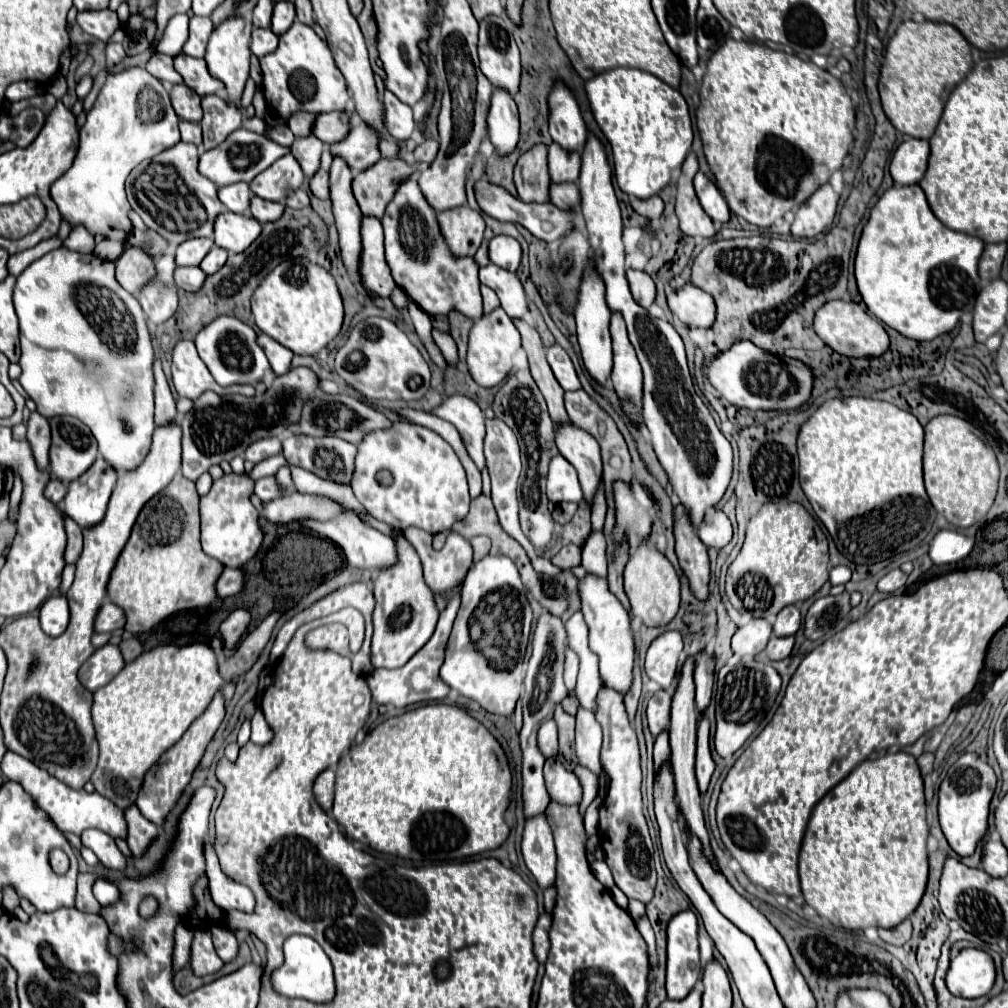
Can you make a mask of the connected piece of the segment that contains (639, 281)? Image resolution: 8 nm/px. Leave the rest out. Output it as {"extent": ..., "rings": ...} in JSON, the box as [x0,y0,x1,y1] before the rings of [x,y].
{"extent":[626,270,656,308],"rings":[[[628,270],[626,276],[628,276],[628,282],[630,282],[630,290],[634,294],[634,300],[640,306],[650,308],[654,304],[654,300],[656,300],[654,280],[646,272],[640,272],[640,270]]]}

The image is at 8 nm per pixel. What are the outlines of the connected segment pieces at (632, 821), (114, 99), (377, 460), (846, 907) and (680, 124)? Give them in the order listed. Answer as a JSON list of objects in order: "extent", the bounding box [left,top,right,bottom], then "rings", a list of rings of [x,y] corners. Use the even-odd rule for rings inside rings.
[{"extent":[596,690,656,904],"rings":[[[600,690],[596,720],[604,730],[604,744],[600,752],[602,766],[610,776],[610,786],[606,800],[600,808],[598,838],[606,854],[606,864],[614,874],[616,886],[628,896],[636,898],[642,904],[648,904],[654,896],[656,886],[656,868],[654,868],[654,846],[648,834],[646,818],[642,814],[642,796],[640,796],[640,752],[636,732],[628,720],[624,698],[618,698],[614,690]]]},{"extent":[50,66,178,240],"rings":[[[140,66],[110,76],[80,130],[80,146],[72,166],[50,188],[60,214],[72,226],[84,224],[92,234],[114,240],[126,238],[132,224],[128,220],[130,204],[124,192],[124,180],[138,162],[178,142],[178,116],[158,78]]]},{"extent":[352,424,470,532],"rings":[[[394,424],[390,430],[368,434],[358,444],[356,470],[352,478],[354,496],[378,520],[394,526],[418,526],[422,530],[444,532],[468,514],[470,494],[464,468],[452,446],[434,430],[416,424]],[[388,470],[392,484],[382,484],[378,474]]]},{"extent":[800,752,926,930],"rings":[[[896,752],[876,760],[864,760],[816,804],[810,816],[800,850],[800,882],[806,904],[834,926],[846,930],[898,926],[916,910],[926,890],[926,838],[926,800],[916,758],[908,752]]]},{"extent":[586,68,694,198],"rings":[[[612,68],[608,72],[602,72],[586,82],[586,92],[594,118],[612,146],[614,174],[618,186],[626,194],[638,198],[650,198],[660,190],[664,190],[672,180],[672,170],[682,168],[682,162],[686,160],[686,154],[690,152],[694,140],[692,116],[684,96],[676,88],[662,82],[660,78],[636,68]]]}]

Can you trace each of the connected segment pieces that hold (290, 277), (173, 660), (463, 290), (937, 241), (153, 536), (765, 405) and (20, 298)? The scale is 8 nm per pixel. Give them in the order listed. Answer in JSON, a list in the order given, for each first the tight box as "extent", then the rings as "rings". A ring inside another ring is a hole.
[{"extent":[252,258,344,356],"rings":[[[290,258],[260,282],[252,298],[252,314],[264,334],[294,354],[314,356],[338,336],[344,322],[344,304],[338,284],[326,268],[306,258]]]},{"extent":[90,644,224,810],"rings":[[[206,644],[160,645],[143,651],[136,660],[126,662],[122,672],[118,672],[114,680],[92,692],[92,724],[100,748],[98,766],[90,778],[96,792],[112,800],[122,810],[134,804],[138,786],[142,784],[146,770],[154,766],[154,762],[158,762],[166,746],[172,746],[174,742],[178,742],[178,738],[182,738],[190,722],[194,722],[194,718],[198,718],[198,714],[206,710],[210,696],[216,694],[216,690],[220,690],[222,686],[224,680],[218,674],[214,652]]]},{"extent":[380,178,484,320],"rings":[[[408,178],[398,186],[380,222],[384,226],[386,264],[390,266],[392,278],[426,314],[448,316],[456,310],[472,320],[478,320],[484,314],[478,280],[480,266],[472,256],[452,254],[440,232],[436,210],[422,194],[418,178]]]},{"extent":[856,184,984,340],"rings":[[[914,184],[914,186],[892,186],[890,190],[884,192],[884,196],[878,200],[878,204],[874,206],[872,214],[870,214],[870,220],[868,224],[864,226],[864,232],[862,232],[862,238],[858,242],[858,252],[856,252],[856,282],[858,282],[858,290],[868,306],[868,310],[878,318],[882,320],[884,324],[888,324],[890,328],[898,330],[900,334],[904,334],[906,338],[912,338],[912,340],[934,340],[942,334],[948,334],[954,330],[954,326],[960,322],[960,316],[964,312],[972,312],[974,308],[974,302],[976,302],[976,296],[978,296],[978,290],[980,290],[980,276],[978,276],[978,262],[980,262],[980,256],[984,252],[984,240],[982,238],[974,238],[974,236],[968,236],[968,234],[962,234],[962,232],[956,232],[956,230],[950,230],[948,226],[944,226],[934,214],[932,214],[932,208],[926,200],[926,194],[924,190]]]},{"extent":[108,474,224,632],"rings":[[[176,474],[138,514],[132,534],[108,580],[108,598],[124,610],[124,632],[148,632],[174,612],[208,606],[216,598],[214,582],[224,570],[200,548],[198,494],[192,480]]]},{"extent":[708,340,814,410],"rings":[[[750,340],[734,342],[730,350],[720,352],[708,370],[710,384],[724,400],[750,410],[798,410],[808,402],[814,388],[812,368],[802,360],[770,354]]]},{"extent":[14,246,154,472],"rings":[[[66,246],[48,252],[46,256],[32,262],[20,276],[14,288],[14,306],[20,320],[20,368],[22,374],[18,382],[26,390],[26,394],[34,400],[36,410],[44,418],[52,418],[58,414],[70,414],[78,420],[82,420],[98,440],[100,454],[110,462],[118,472],[132,470],[132,466],[138,466],[142,458],[146,456],[146,450],[150,448],[150,438],[154,432],[154,374],[152,374],[152,362],[154,362],[154,350],[150,344],[150,334],[146,326],[146,316],[138,304],[138,300],[126,292],[118,280],[114,278],[114,262],[102,260],[94,254],[80,254],[74,250],[68,250]],[[114,290],[114,296],[118,296],[118,302],[130,302],[128,314],[130,314],[130,326],[134,326],[134,342],[126,344],[122,352],[112,350],[100,336],[98,330],[92,328],[88,318],[82,314],[78,306],[78,294],[88,296],[88,292],[104,292]]]}]

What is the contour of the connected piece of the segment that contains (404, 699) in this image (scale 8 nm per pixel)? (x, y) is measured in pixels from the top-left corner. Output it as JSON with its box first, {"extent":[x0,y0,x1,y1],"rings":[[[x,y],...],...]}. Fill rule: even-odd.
{"extent":[366,596,460,708],"rings":[[[454,596],[448,600],[446,610],[440,612],[440,620],[436,626],[436,632],[432,634],[430,642],[402,668],[396,670],[386,670],[386,668],[378,668],[374,670],[374,674],[370,674],[370,678],[366,678],[372,694],[374,694],[374,702],[378,704],[392,704],[396,708],[406,708],[410,704],[418,704],[418,702],[432,702],[432,700],[442,700],[448,696],[450,688],[440,680],[438,670],[444,662],[444,650],[446,650],[446,642],[454,624],[454,618],[458,614],[460,608],[460,598]]]}

